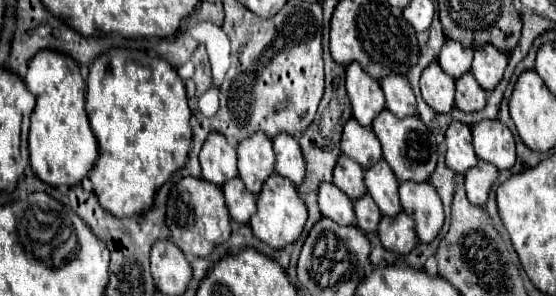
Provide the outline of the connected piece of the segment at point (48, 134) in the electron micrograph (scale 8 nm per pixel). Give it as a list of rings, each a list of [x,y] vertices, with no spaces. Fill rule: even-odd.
[[[41,50],[41,54],[35,54],[29,62],[25,84],[37,100],[31,112],[28,136],[33,172],[51,186],[73,186],[81,182],[97,160],[97,140],[87,120],[85,80],[77,62],[73,62],[69,54]]]

